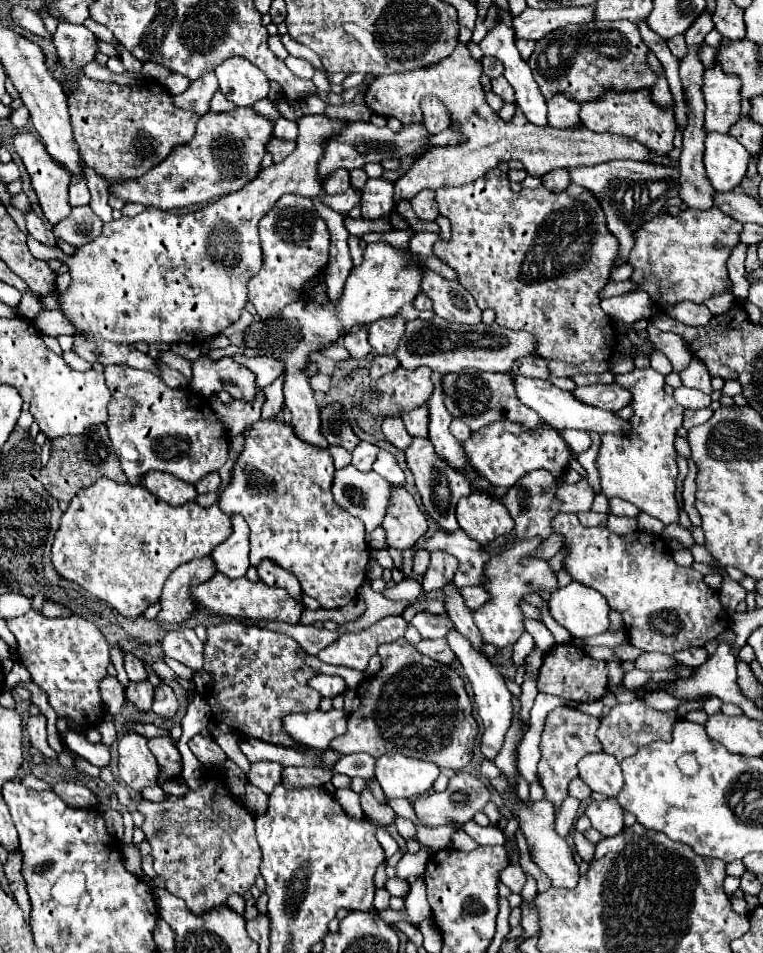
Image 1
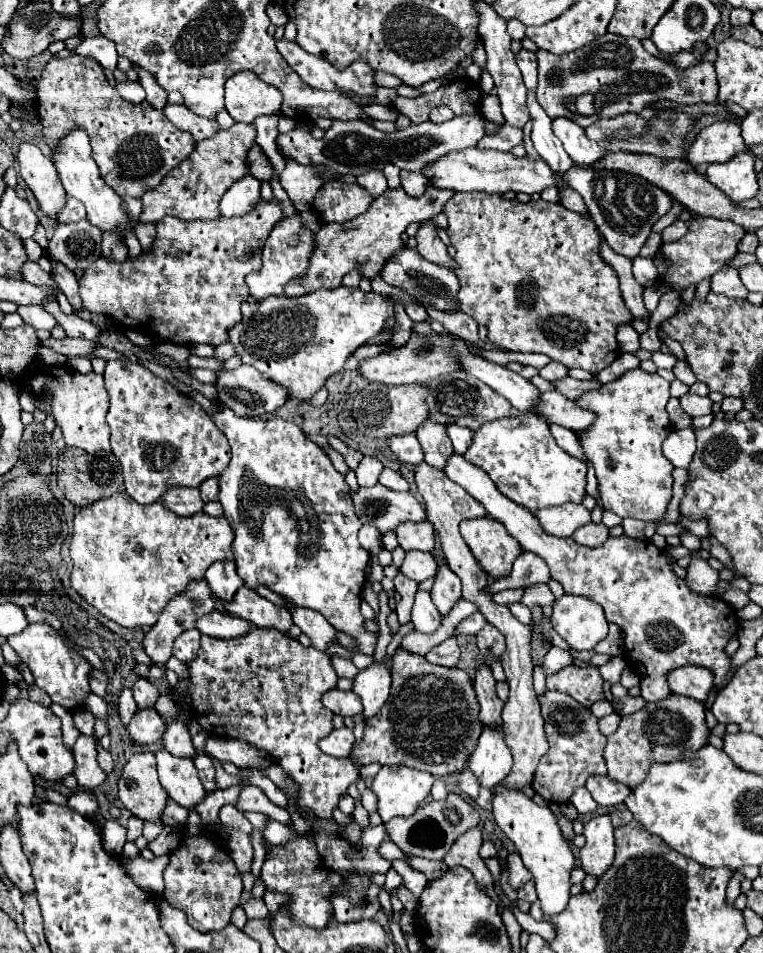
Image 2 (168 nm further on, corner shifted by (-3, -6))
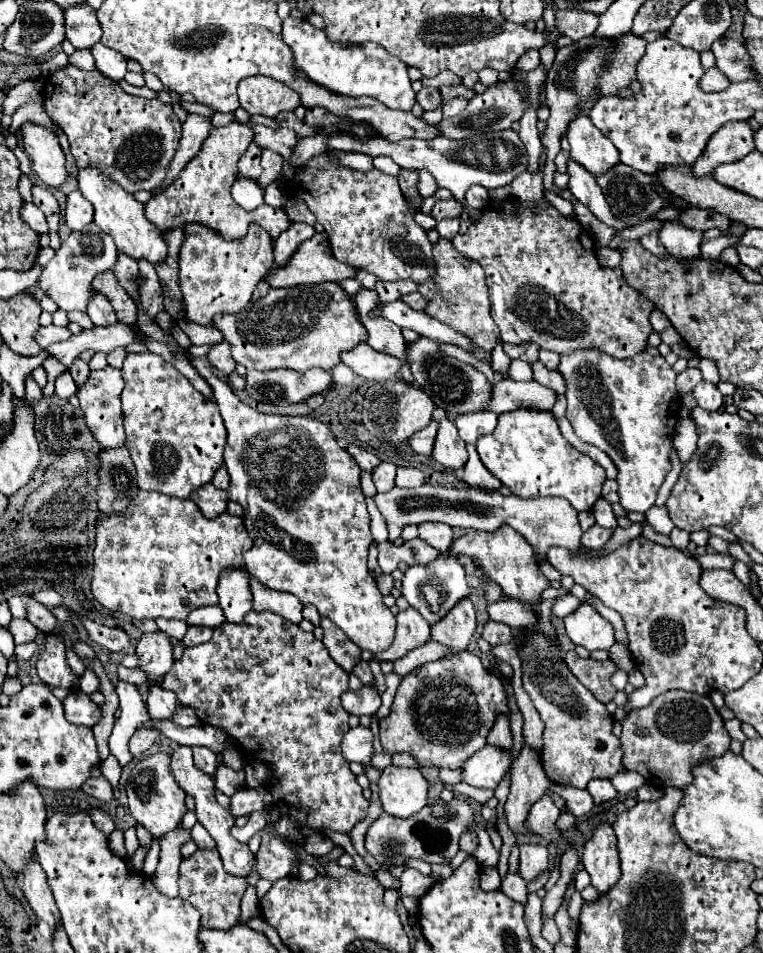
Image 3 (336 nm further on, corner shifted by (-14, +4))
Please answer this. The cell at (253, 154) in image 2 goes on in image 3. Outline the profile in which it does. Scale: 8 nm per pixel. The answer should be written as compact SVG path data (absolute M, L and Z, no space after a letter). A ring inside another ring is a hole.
M255 143L249 145L247 153L239 161L239 173L241 175L255 179L255 177L259 177L263 173L263 167L261 167L261 151L263 149L259 149L259 145L255 145Z

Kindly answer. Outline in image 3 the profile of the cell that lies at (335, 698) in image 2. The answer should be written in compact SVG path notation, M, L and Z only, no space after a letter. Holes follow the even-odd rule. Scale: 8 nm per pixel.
M361 687L359 691L343 691L343 697L341 697L341 703L345 707L347 713L353 713L353 715L373 715L377 713L377 709L381 707L381 695L377 693L375 687Z

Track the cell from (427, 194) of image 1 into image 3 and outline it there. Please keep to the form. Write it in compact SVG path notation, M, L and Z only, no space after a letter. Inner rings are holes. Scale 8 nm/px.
M439 237L439 241L433 245L433 257L435 257L435 265L437 265L437 275L433 279L425 281L423 285L419 285L419 293L429 299L429 305L425 311L431 317L451 325L453 329L461 331L467 337L471 337L473 343L477 345L475 357L485 361L487 357L491 357L491 349L495 347L495 343L499 339L499 329L489 313L485 273L475 261L471 261L469 257L463 257L463 253L453 249L451 241L443 239L443 237Z

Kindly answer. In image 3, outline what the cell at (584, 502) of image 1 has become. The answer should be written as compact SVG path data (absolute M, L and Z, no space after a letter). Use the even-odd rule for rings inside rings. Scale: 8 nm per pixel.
M421 485L419 489L401 489L393 487L387 493L375 495L375 505L387 521L389 539L395 541L401 537L405 525L419 525L425 521L439 521L451 527L465 527L465 529L479 529L479 531L495 531L497 527L511 525L519 531L541 555L547 555L551 545L561 545L567 549L579 547L581 539L581 525L577 521L575 509L563 497L537 497L537 499L521 499L515 495L503 497L499 493L483 493L479 489L463 489L463 487L433 487Z

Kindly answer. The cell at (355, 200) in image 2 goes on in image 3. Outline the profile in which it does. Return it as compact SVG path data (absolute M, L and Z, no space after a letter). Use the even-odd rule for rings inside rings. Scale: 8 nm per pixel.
M323 153L319 157L313 157L305 167L299 167L293 179L285 183L285 191L289 197L297 197L305 201L307 207L315 213L317 221L329 233L333 253L339 261L365 269L383 281L411 279L417 285L421 285L423 281L435 277L435 259L431 253L433 243L427 239L425 229L415 225L413 211L407 207L407 201L395 177L385 175L377 169L371 169L367 173L345 169L345 167L339 167L333 159L329 159L327 153Z

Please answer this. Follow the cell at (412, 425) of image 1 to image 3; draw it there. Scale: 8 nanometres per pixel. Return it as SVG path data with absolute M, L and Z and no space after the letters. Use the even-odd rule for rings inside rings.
M445 417L439 421L439 433L433 447L433 459L447 469L461 469L467 461L467 449L459 437L455 423Z

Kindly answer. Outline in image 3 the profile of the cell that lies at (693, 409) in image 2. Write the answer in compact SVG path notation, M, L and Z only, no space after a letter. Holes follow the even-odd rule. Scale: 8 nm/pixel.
M701 381L695 389L693 389L693 395L697 399L697 405L701 409L707 409L707 411L717 411L721 405L723 405L723 395L719 393L719 389L707 381Z

